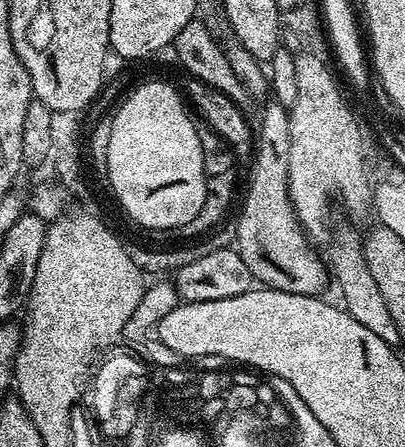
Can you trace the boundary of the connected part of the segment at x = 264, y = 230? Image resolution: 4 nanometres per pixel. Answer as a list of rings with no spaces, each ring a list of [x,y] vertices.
[[[270,100],[270,105],[261,113],[261,126],[255,129],[255,152],[251,157],[253,174],[249,177],[249,190],[245,193],[245,202],[241,205],[241,214],[237,217],[237,254],[247,263],[254,282],[284,293],[316,297],[326,292],[331,281],[331,274],[326,262],[317,253],[313,253],[310,238],[297,220],[297,213],[289,198],[289,152],[291,151],[291,123],[289,110],[284,109],[277,100]]]

